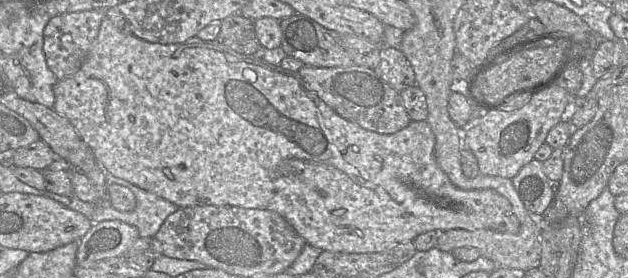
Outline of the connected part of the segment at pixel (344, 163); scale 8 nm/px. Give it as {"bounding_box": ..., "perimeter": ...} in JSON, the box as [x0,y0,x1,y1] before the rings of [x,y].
{"bounding_box":[53,17,520,253],"perimeter":[[[105,17],[81,68],[73,75],[58,80],[53,86],[53,91],[55,94],[53,109],[71,122],[104,171],[152,192],[178,207],[237,206],[275,212],[295,229],[306,244],[322,251],[378,253],[402,242],[413,241],[419,234],[428,231],[490,229],[515,234],[520,229],[520,222],[506,197],[492,189],[463,190],[450,181],[437,163],[434,153],[436,138],[426,120],[411,121],[405,128],[393,134],[379,134],[366,130],[334,112],[306,86],[298,71],[272,65],[263,58],[239,54],[216,41],[203,41],[193,37],[183,43],[151,43],[132,33],[122,33],[109,18]]]}

